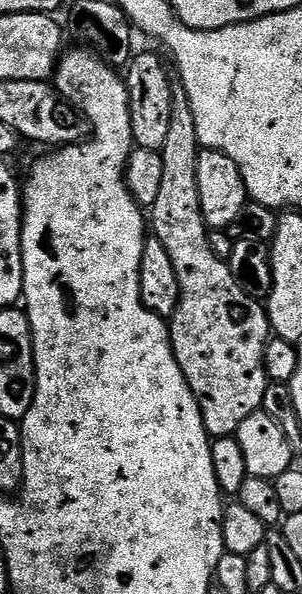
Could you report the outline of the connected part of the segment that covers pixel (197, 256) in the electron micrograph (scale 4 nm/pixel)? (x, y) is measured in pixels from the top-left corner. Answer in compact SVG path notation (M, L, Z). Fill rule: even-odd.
M179 91L175 95L173 119L169 123L169 139L165 139L161 150L165 163L165 176L161 179L161 192L157 203L150 206L149 221L154 236L165 243L173 267L177 267L179 280L179 305L169 319L171 346L177 363L201 407L201 415L212 438L230 437L238 434L241 423L249 415L264 408L269 382L263 366L263 356L269 338L272 336L271 322L267 320L266 308L250 293L246 293L237 283L230 264L218 257L211 246L211 238L197 191L197 159L200 151L197 127L193 123L193 111L187 102L187 94Z

